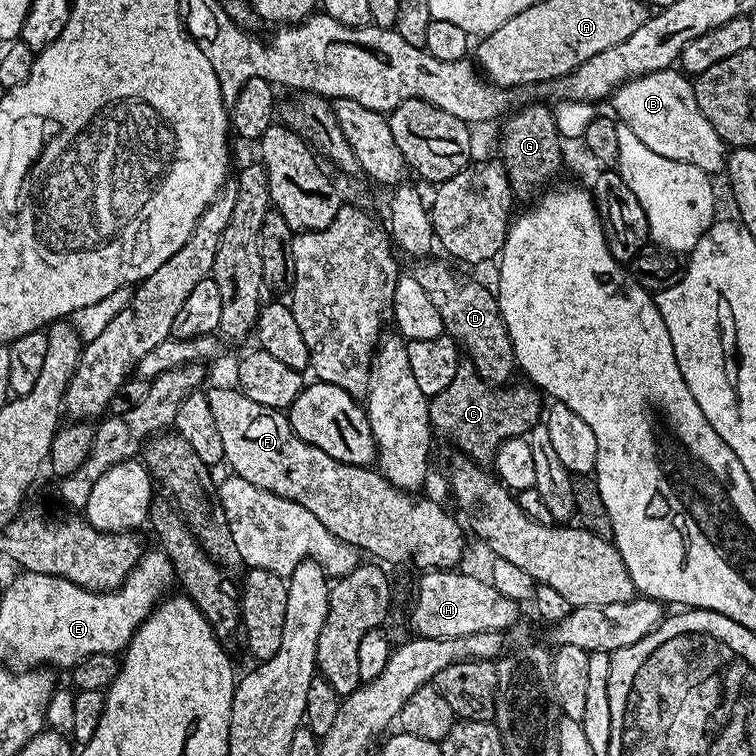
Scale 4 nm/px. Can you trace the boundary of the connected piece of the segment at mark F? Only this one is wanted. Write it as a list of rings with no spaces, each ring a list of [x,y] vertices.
[[[239,387],[207,389],[206,395],[210,414],[214,414],[214,422],[222,438],[224,460],[235,475],[246,478],[246,482],[262,490],[270,490],[270,494],[278,494],[290,502],[306,506],[306,510],[310,510],[310,514],[314,514],[314,518],[318,518],[330,534],[361,553],[369,552],[372,555],[369,557],[385,565],[416,563],[420,570],[452,570],[459,565],[456,563],[464,556],[466,532],[461,521],[455,515],[452,517],[442,505],[432,500],[419,500],[419,495],[394,487],[375,467],[339,464],[330,458],[330,454],[318,450],[318,446],[302,442],[281,409],[267,408],[262,406],[262,402],[254,402],[254,398],[246,398]]]

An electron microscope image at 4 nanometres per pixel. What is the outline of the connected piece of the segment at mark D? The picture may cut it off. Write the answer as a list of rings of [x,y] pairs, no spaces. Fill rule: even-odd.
[[[420,258],[410,268],[410,275],[426,290],[430,302],[434,302],[438,314],[444,323],[447,335],[456,341],[461,353],[466,357],[467,363],[475,368],[483,380],[493,386],[504,386],[513,379],[512,371],[517,371],[518,365],[514,346],[510,342],[510,334],[504,325],[500,307],[496,301],[495,291],[460,272],[451,268],[451,263],[443,264],[437,258]]]

